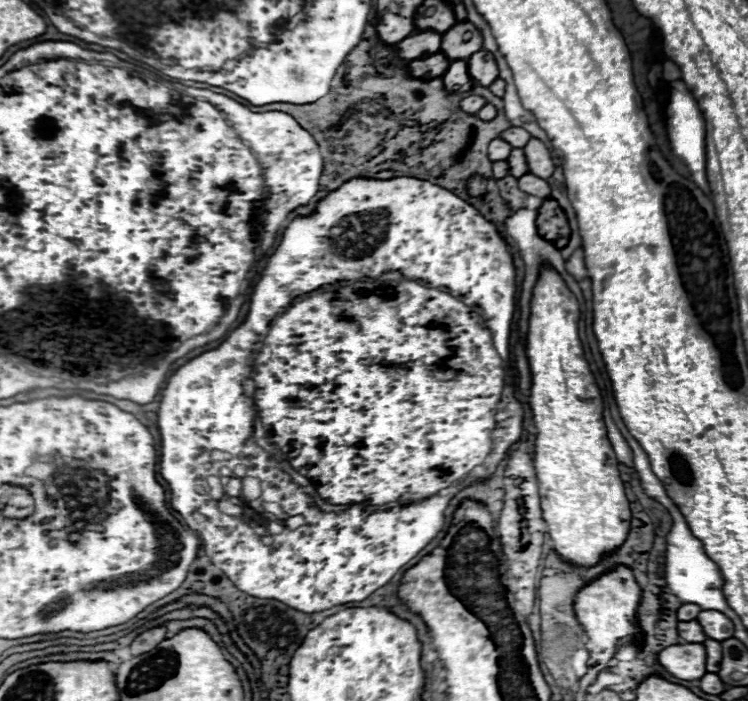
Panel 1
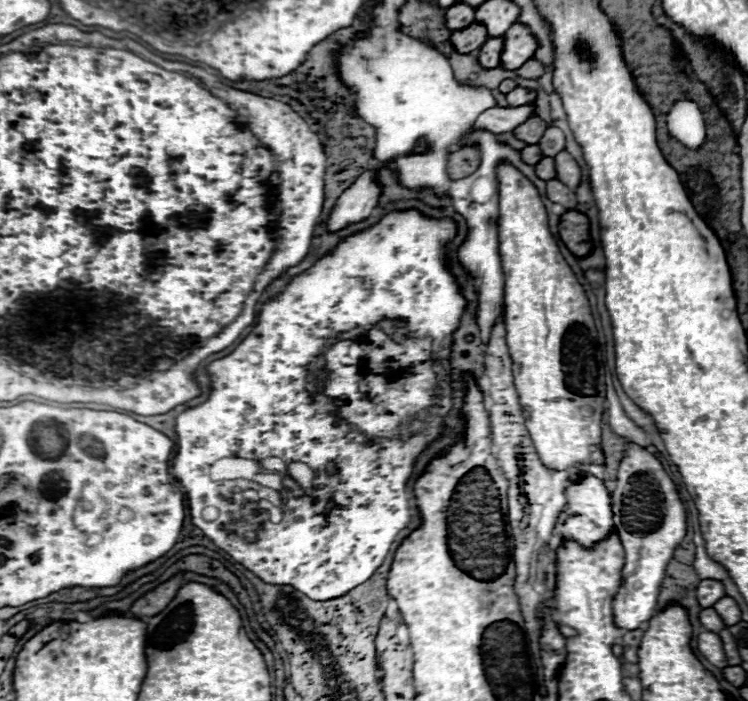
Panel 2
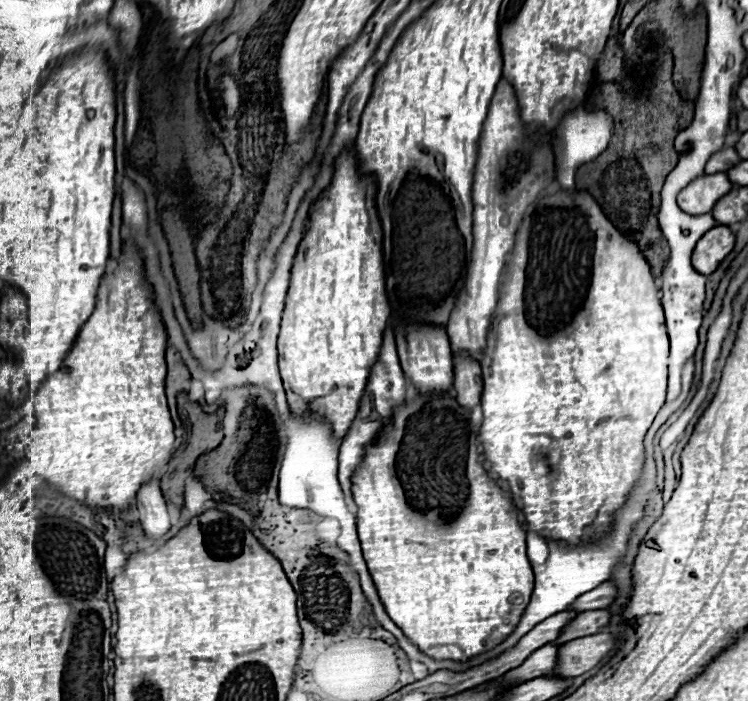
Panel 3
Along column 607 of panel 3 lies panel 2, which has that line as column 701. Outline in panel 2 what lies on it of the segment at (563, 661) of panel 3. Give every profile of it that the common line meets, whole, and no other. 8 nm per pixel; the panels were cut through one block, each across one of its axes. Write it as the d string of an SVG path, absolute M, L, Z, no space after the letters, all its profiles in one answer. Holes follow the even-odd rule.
M702 632L698 634L698 642L696 642L698 652L716 668L726 668L726 656L722 652L722 640L720 636L716 636L714 632Z

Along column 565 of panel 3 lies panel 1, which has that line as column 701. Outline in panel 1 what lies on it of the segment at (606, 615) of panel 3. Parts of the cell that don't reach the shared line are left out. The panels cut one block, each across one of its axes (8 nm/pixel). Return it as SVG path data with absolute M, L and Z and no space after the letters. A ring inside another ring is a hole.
M696 620L678 622L678 636L688 644L702 644L706 640L706 636L704 636L704 632Z

